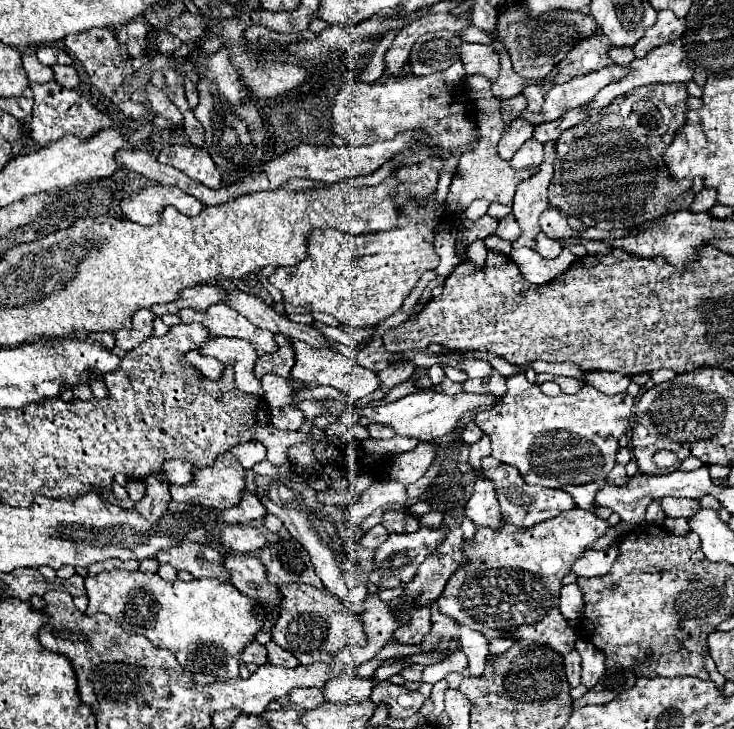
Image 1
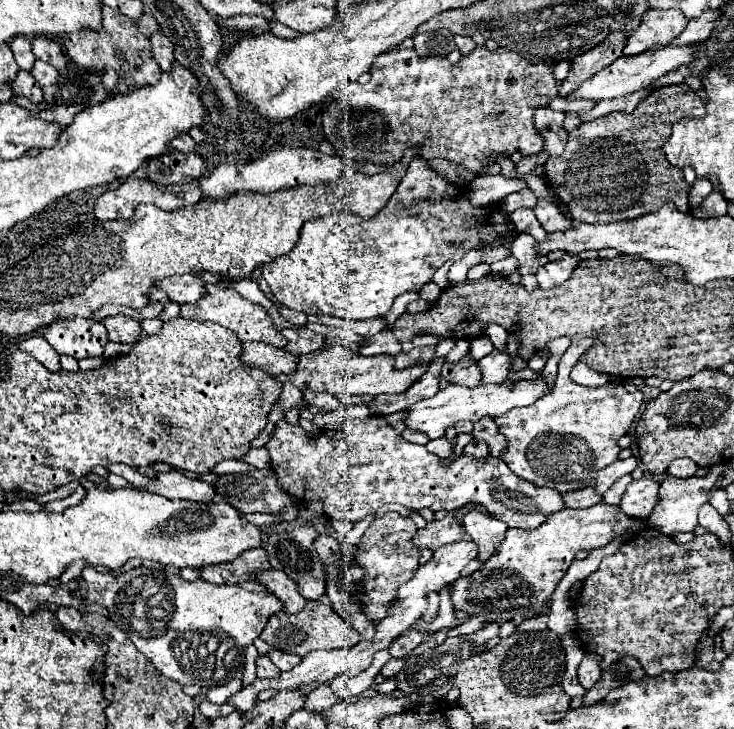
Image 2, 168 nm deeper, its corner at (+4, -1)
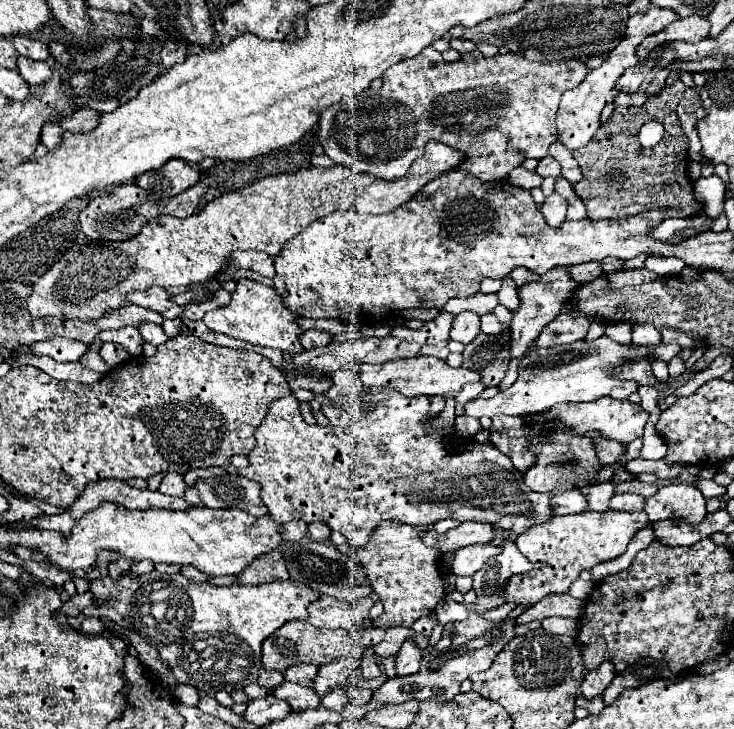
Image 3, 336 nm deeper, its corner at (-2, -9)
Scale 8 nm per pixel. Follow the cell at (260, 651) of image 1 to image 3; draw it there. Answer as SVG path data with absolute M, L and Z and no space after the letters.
M286 680L274 688L274 696L286 700L292 710L306 710L306 708L322 706L320 698L316 698L316 694L312 694L312 688L296 686L296 684L286 682Z

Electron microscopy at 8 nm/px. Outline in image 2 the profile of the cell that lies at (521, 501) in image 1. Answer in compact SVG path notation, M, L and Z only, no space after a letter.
M370 414L362 420L346 420L338 430L322 430L316 438L310 438L300 424L288 424L286 418L278 420L272 432L270 442L266 444L266 450L270 452L272 472L278 478L278 486L294 496L300 502L318 500L322 502L322 510L330 520L348 520L352 524L360 522L368 514L376 514L376 510L384 504L402 504L412 510L430 508L430 510L458 510L466 504L478 504L488 510L492 518L498 518L506 522L510 528L522 528L532 530L540 526L552 512L558 512L564 508L562 494L554 488L540 488L532 482L526 482L518 478L500 458L486 456L486 458L472 458L468 454L452 456L450 464L444 464L436 454L430 454L426 446L410 444L402 438L400 432L396 432L382 414Z

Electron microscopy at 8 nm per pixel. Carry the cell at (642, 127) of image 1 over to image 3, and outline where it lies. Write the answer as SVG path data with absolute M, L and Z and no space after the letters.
M676 82L666 86L660 94L648 96L640 108L616 108L606 126L596 132L596 138L574 152L582 170L582 180L574 184L574 192L582 198L590 220L622 220L652 208L666 208L670 218L688 218L702 210L694 200L694 186L688 178L688 156L678 156L680 140L668 136L668 150L660 146L664 135L660 122L676 110L684 90L686 86Z

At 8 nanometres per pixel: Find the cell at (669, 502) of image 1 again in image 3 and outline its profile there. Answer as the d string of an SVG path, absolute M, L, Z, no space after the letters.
M616 494L610 502L612 510L626 510L626 512L642 512L644 510L644 496L640 494Z

